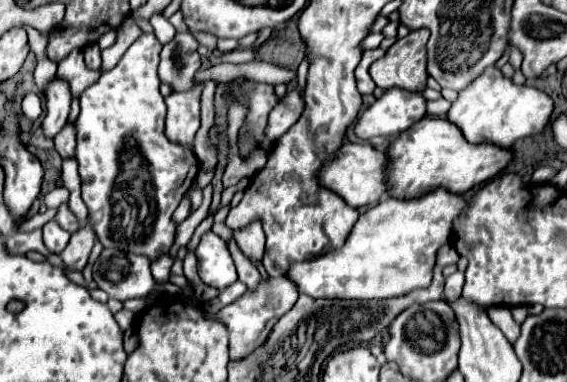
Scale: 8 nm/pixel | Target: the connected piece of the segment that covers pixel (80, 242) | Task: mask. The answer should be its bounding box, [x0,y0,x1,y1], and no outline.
[60,225,96,271]

